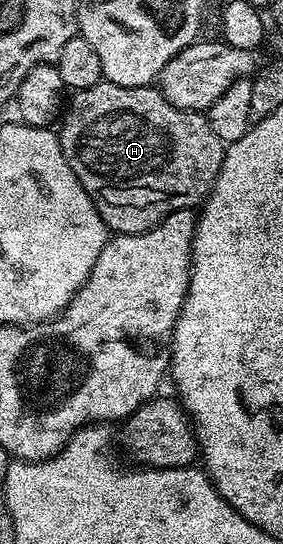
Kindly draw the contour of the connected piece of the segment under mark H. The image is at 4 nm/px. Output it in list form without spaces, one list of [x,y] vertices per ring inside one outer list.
[[[101,79],[94,87],[77,89],[59,125],[66,163],[116,235],[144,233],[174,211],[195,210],[222,171],[226,145],[214,135],[207,116],[174,107],[152,85],[118,87]]]

